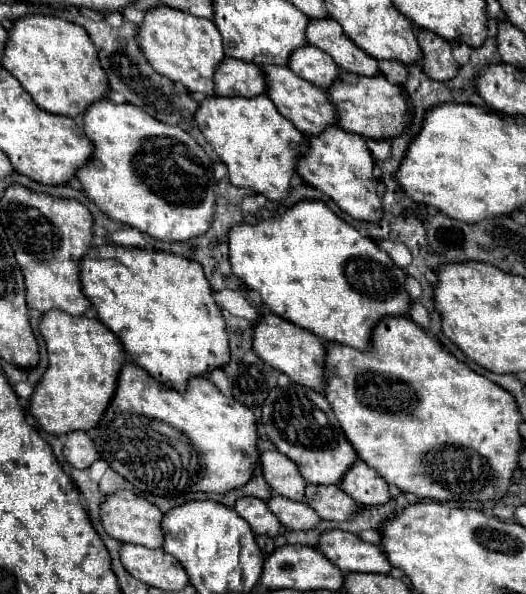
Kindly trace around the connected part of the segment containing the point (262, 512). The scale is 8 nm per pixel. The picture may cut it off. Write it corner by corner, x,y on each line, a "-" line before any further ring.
241,497
237,499
235,507
233,507
253,529
255,535
269,535
269,537
277,537
279,533
279,519
267,509
267,505
257,499
257,497

